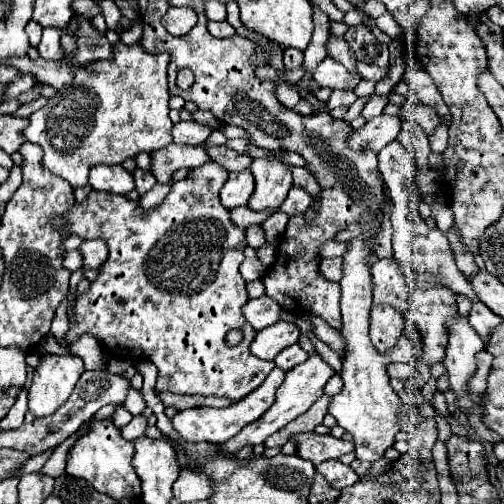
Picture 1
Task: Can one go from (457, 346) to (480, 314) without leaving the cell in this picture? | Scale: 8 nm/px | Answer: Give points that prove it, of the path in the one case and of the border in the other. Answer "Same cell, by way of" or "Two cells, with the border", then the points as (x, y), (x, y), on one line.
Two cells, with the border (468, 317), (470, 324), (472, 325), (472, 328), (476, 330), (478, 336), (481, 336), (482, 340), (485, 343)

